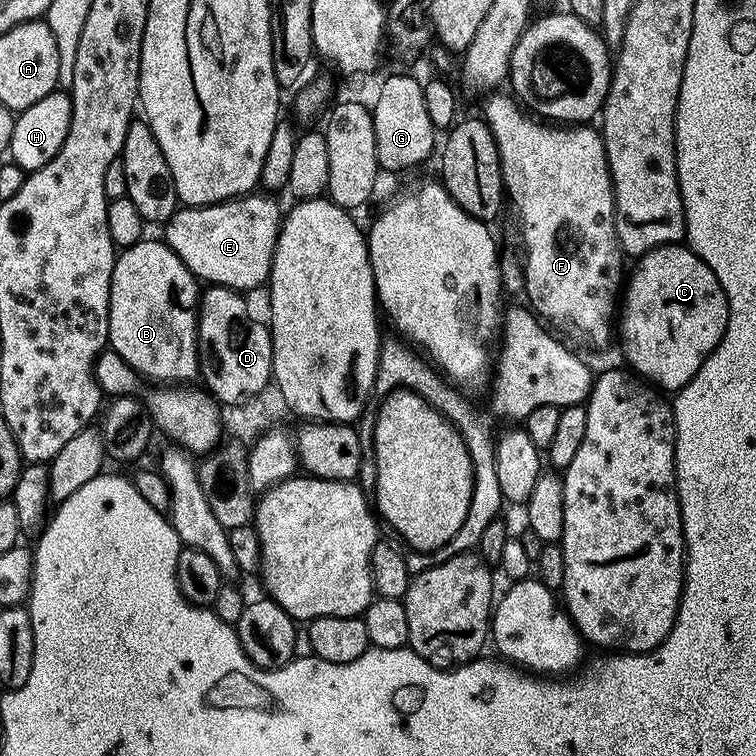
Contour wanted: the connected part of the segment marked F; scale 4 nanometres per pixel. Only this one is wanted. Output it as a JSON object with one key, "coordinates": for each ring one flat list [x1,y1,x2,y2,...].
{"coordinates":[[496,95,487,97,489,100,484,104,482,119,494,134,506,196,511,207,512,204,516,207,516,216,520,219,527,303,541,321,557,324,562,331,569,332,574,339,592,348,604,348,608,339,614,336,614,317,622,292,620,267,626,261,616,236,616,199,612,193,612,175,604,138,592,126,553,126,541,122,529,115,512,96,513,101,508,96]]}

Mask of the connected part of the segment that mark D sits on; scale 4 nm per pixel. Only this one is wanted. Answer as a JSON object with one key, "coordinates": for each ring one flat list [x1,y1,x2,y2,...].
{"coordinates":[[205,287,200,293,200,311,196,313,196,343,200,345,203,387,224,406,246,403,272,380,272,333,269,325,259,324,240,296,243,295,239,291,230,288]]}

